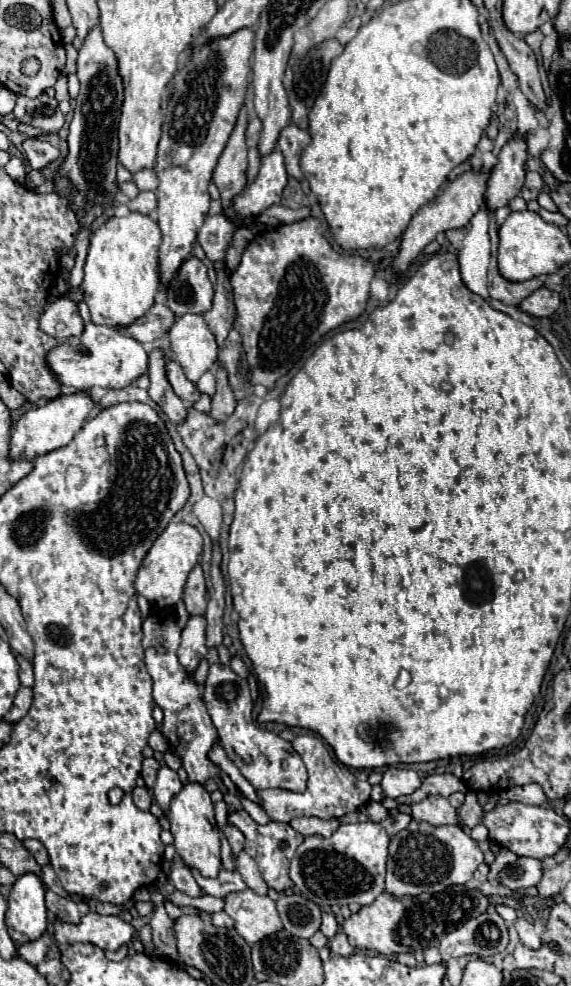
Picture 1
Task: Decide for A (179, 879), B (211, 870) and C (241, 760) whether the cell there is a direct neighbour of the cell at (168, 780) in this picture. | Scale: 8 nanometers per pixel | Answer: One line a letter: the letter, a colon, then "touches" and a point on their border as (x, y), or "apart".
A: apart
B: touches (173, 796)
C: apart

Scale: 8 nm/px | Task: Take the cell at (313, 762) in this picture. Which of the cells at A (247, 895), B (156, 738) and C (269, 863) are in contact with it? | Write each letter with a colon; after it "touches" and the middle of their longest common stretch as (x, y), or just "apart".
A: apart
B: apart
C: touches (280, 820)

